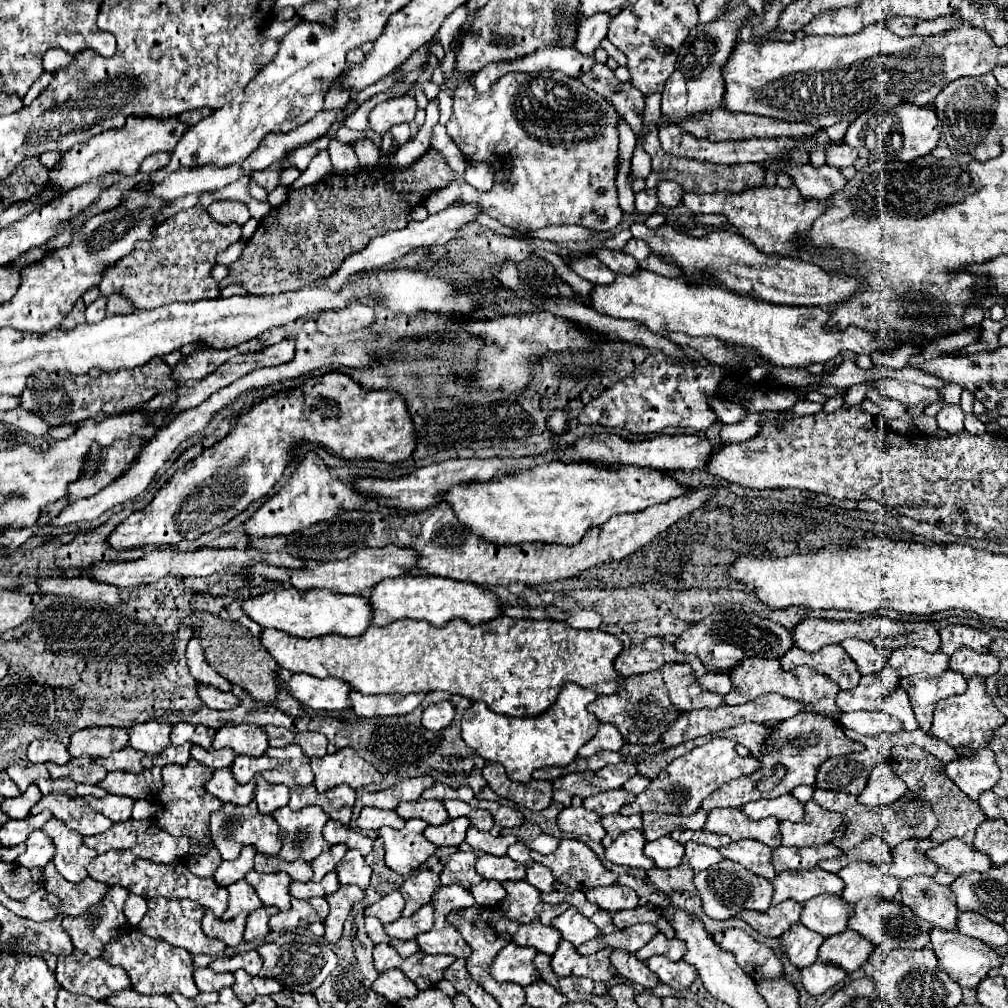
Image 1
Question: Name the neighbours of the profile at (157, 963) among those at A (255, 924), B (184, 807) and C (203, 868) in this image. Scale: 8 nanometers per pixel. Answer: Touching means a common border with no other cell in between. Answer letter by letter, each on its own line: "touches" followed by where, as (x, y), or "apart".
A: apart
B: apart
C: apart

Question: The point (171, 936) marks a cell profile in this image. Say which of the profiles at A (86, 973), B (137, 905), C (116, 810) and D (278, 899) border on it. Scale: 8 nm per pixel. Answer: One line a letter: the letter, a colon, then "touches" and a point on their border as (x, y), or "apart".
A: apart
B: touches (144, 914)
C: apart
D: apart

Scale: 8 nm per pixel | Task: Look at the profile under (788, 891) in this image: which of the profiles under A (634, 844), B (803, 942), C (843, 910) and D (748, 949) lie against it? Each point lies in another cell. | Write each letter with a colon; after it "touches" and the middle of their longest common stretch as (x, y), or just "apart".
A: apart
B: apart
C: touches (821, 894)
D: apart

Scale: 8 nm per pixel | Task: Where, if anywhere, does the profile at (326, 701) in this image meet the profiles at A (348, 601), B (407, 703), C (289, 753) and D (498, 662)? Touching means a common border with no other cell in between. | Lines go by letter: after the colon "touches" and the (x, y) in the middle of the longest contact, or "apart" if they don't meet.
A: apart
B: touches (349, 698)
C: apart
D: touches (325, 677)

